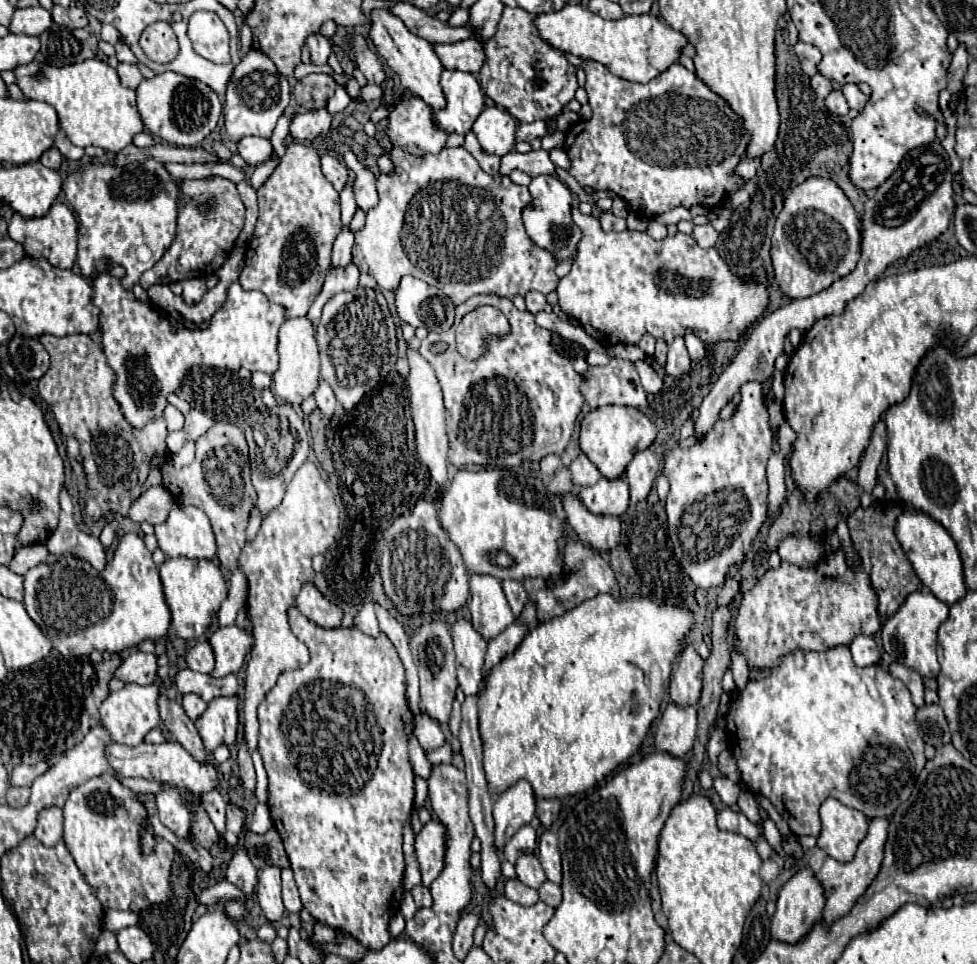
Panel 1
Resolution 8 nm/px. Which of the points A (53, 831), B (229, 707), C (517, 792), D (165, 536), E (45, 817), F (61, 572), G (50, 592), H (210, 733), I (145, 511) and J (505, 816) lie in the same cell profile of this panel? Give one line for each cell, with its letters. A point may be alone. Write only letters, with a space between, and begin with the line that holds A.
A E
B H
C J
D
F G
I

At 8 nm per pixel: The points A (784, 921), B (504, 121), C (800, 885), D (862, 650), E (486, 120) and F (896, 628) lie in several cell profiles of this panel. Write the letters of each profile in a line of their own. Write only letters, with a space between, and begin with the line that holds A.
A C
B E
D
F

